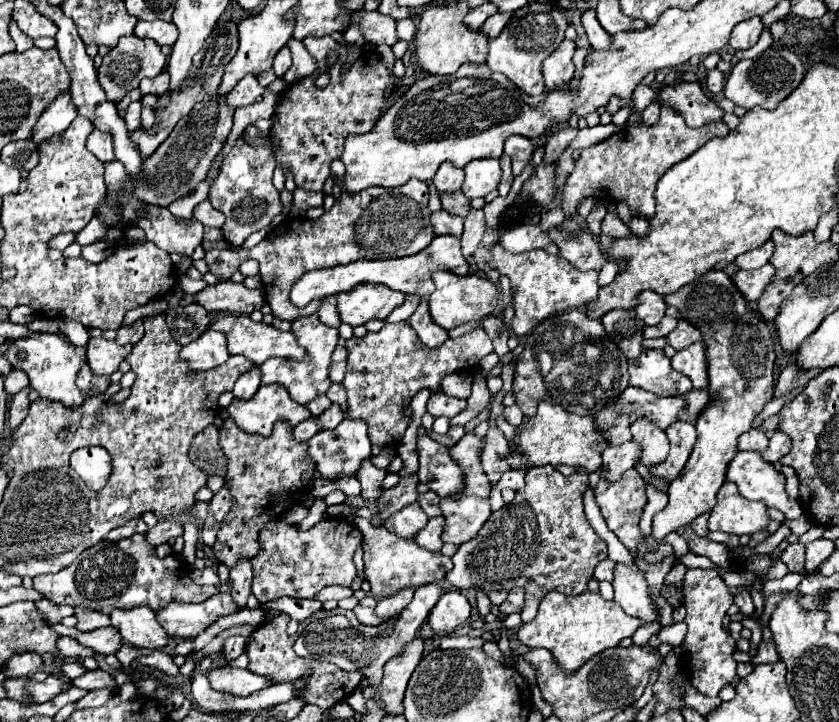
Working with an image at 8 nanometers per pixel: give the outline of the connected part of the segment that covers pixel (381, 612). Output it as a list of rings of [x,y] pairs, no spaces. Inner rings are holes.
[[[403,589],[387,599],[379,599],[377,601],[377,607],[375,607],[375,615],[377,617],[383,617],[383,619],[393,619],[399,615],[399,611],[403,611],[411,599],[413,599],[413,589]]]

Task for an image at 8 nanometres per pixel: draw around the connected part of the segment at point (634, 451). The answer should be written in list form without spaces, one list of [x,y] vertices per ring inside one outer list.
[[[625,441],[621,445],[611,445],[607,447],[607,451],[603,451],[603,463],[609,467],[609,475],[607,479],[619,479],[619,475],[623,475],[623,471],[627,471],[629,467],[633,467],[641,455],[643,447],[637,441]]]

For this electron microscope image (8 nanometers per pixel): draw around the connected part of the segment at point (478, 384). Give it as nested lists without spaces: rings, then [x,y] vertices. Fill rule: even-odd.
[[[477,373],[473,377],[473,393],[467,399],[467,409],[461,411],[459,415],[455,415],[451,419],[451,425],[465,425],[465,423],[469,423],[471,419],[475,419],[479,413],[483,413],[489,407],[489,401],[491,401],[491,391],[487,389],[485,377],[481,373]]]

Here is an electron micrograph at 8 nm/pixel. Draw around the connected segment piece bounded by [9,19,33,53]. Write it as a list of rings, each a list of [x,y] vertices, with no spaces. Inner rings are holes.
[[[11,19],[11,23],[9,23],[9,33],[11,33],[13,41],[17,43],[17,51],[19,51],[19,53],[21,53],[21,51],[27,51],[27,49],[33,47],[33,39],[27,37],[27,35],[17,27],[17,23],[15,23],[13,19]]]

